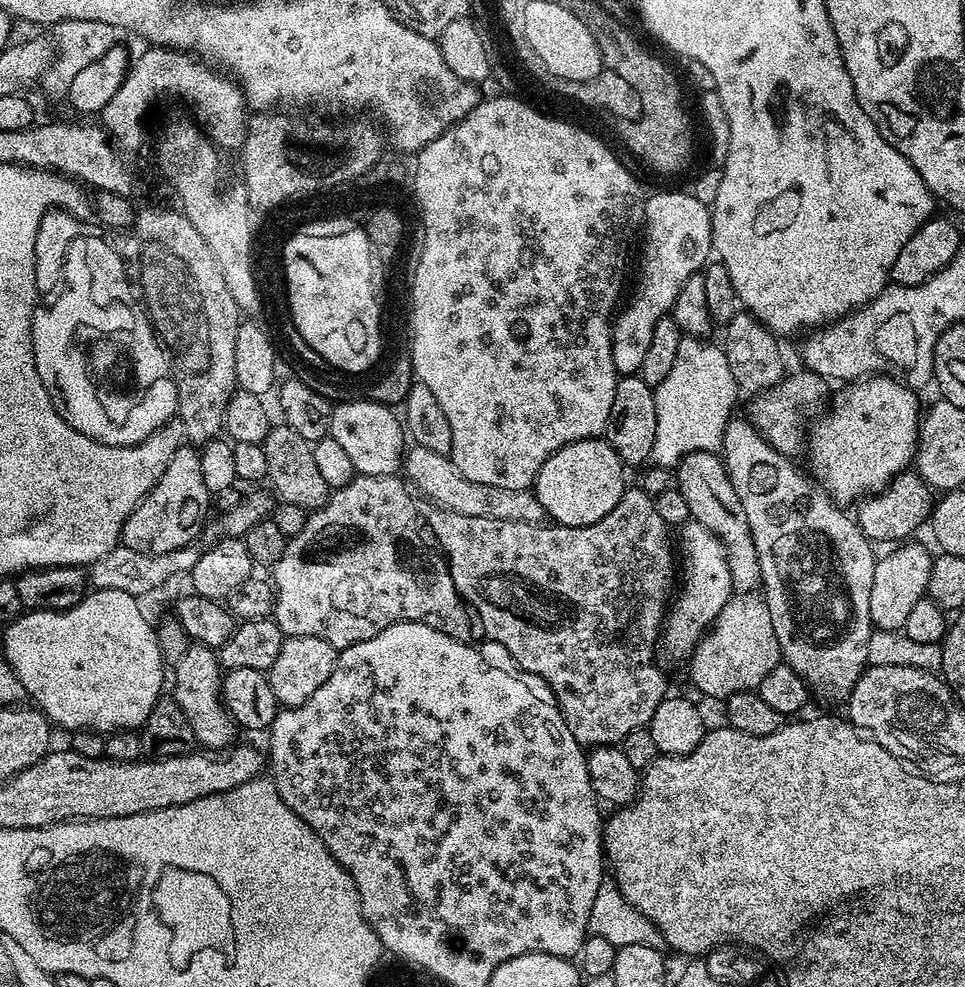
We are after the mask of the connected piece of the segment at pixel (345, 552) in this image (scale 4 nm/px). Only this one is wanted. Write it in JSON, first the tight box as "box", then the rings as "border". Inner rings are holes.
{"box":[270,474,678,749],"border":[[[358,474],[346,486],[335,489],[329,495],[328,503],[315,509],[309,515],[306,526],[302,526],[302,530],[298,530],[298,534],[289,539],[282,558],[270,572],[270,580],[276,590],[274,619],[285,637],[322,638],[334,645],[337,650],[343,650],[358,642],[366,642],[382,634],[382,630],[407,620],[430,626],[455,640],[468,642],[473,639],[472,635],[485,636],[488,640],[497,640],[512,655],[513,662],[517,664],[515,667],[521,673],[529,677],[541,676],[548,683],[555,703],[564,714],[566,726],[570,726],[570,734],[574,734],[576,741],[585,749],[619,745],[620,741],[626,738],[626,734],[630,734],[630,730],[647,728],[654,718],[654,710],[658,710],[658,706],[669,691],[668,684],[664,681],[664,672],[656,665],[656,644],[658,648],[658,641],[666,624],[666,613],[674,596],[672,579],[675,576],[677,579],[678,576],[677,561],[676,564],[672,561],[674,544],[673,541],[672,544],[668,541],[670,528],[664,523],[662,514],[658,514],[655,499],[649,496],[643,487],[629,487],[618,502],[618,506],[614,506],[614,510],[610,510],[606,518],[586,526],[571,528],[555,522],[549,524],[502,522],[494,518],[474,518],[466,514],[458,514],[449,508],[441,508],[419,495],[411,496],[408,493],[409,485],[403,479],[400,481],[400,478],[396,474],[391,476]]]}

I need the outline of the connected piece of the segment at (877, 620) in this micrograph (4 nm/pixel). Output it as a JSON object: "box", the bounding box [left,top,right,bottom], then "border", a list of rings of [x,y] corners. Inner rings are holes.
{"box":[870,543,934,631],"border":[[[901,543],[897,552],[889,556],[881,555],[874,566],[874,582],[870,586],[870,618],[873,625],[882,631],[901,631],[914,602],[925,599],[934,556],[922,545],[912,543]]]}

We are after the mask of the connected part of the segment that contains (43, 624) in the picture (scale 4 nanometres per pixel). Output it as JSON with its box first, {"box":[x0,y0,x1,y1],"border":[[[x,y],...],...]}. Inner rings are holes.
{"box":[3,590,166,734],"border":[[[123,590],[89,591],[84,601],[65,612],[25,611],[3,629],[3,659],[18,674],[31,703],[39,708],[57,729],[91,730],[111,734],[143,729],[150,710],[162,698],[166,665],[158,650],[153,621],[144,617],[141,601]]]}

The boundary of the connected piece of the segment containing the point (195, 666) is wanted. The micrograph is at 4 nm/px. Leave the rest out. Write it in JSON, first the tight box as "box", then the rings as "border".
{"box":[174,643,238,750],"border":[[[193,643],[182,662],[174,666],[176,692],[174,698],[194,730],[197,745],[204,750],[227,750],[237,743],[238,725],[228,713],[222,699],[222,669],[219,655],[204,644]]]}

